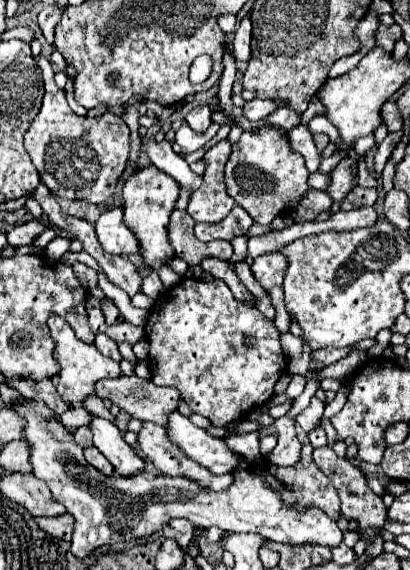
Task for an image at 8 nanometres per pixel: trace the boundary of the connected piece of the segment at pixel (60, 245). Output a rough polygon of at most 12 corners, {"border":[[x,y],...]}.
{"border":[[56,237],[48,243],[46,255],[60,259],[70,251],[70,237]]}

